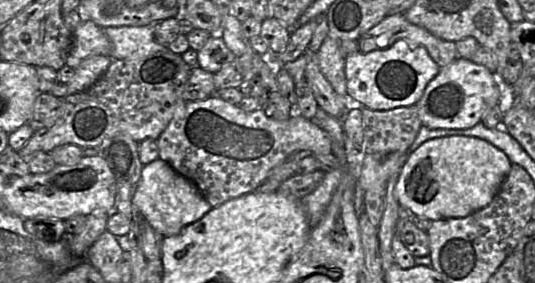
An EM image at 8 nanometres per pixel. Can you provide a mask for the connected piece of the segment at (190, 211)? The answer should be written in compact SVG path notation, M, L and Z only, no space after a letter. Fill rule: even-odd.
M159 158L142 167L132 204L140 215L164 237L178 235L184 227L201 219L212 208L195 183Z

